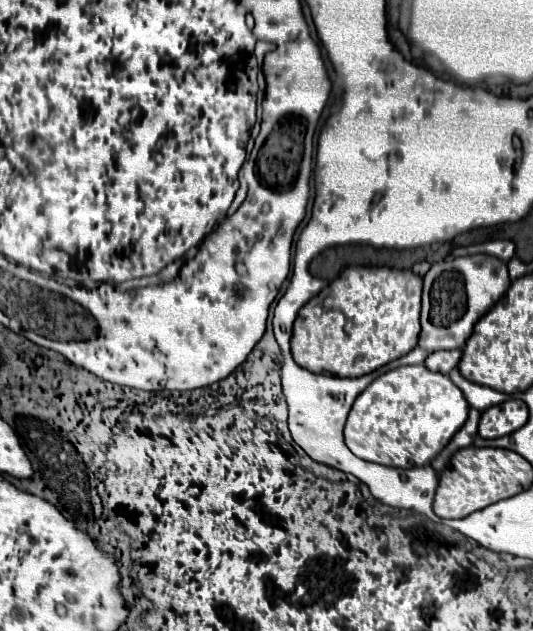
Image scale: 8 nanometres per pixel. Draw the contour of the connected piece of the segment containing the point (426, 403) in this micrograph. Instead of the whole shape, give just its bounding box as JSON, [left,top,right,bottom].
[344,364,468,466]

